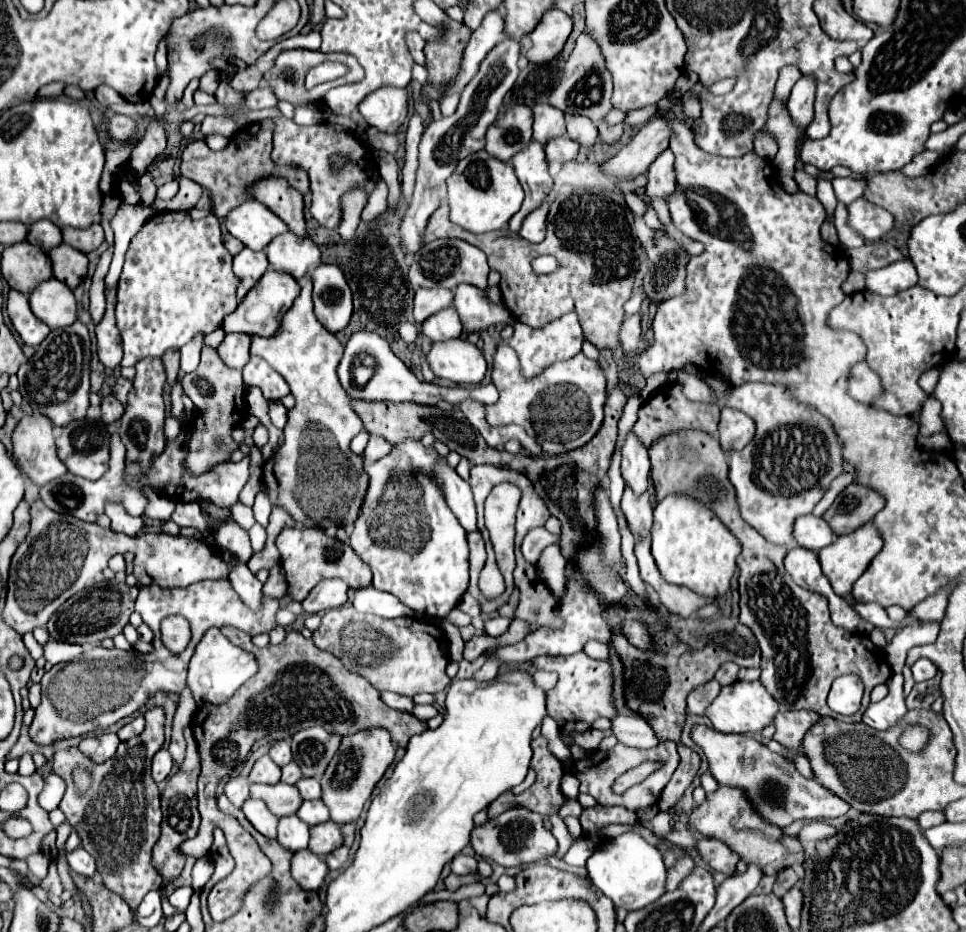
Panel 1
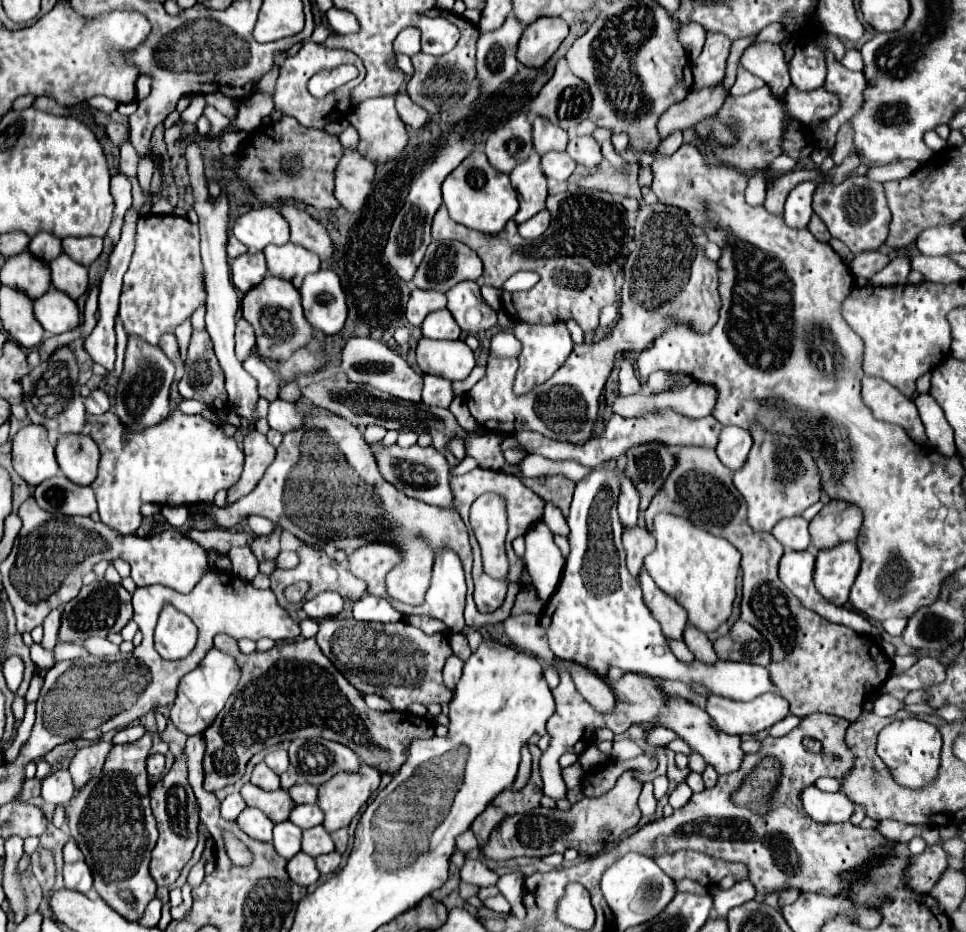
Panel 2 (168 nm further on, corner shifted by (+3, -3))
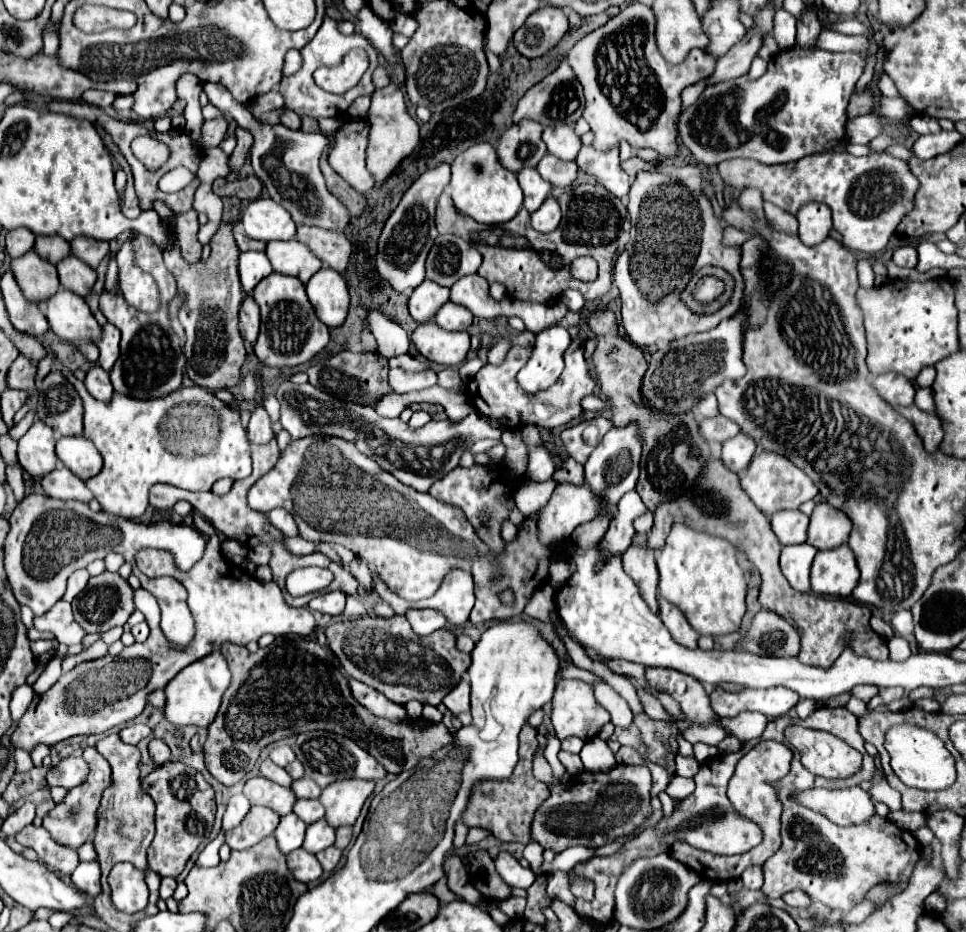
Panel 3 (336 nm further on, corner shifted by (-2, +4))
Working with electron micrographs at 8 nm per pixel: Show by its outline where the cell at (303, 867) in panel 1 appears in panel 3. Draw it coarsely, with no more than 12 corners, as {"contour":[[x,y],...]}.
{"contour":[[303,847],[287,855],[293,877],[303,883],[321,875],[321,865]]}

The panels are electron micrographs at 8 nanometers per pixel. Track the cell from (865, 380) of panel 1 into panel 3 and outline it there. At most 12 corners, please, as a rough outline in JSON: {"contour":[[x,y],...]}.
{"contour":[[897,373],[871,381],[893,407],[911,407],[915,387]]}

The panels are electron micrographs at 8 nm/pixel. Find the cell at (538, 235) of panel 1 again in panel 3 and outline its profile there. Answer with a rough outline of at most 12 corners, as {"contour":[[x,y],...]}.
{"contour":[[555,197],[535,213],[535,231],[549,233],[559,225],[561,211]]}

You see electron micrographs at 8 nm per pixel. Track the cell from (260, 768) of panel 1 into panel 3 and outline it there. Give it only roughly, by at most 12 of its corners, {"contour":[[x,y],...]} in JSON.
{"contour":[[263,759],[261,775],[291,787],[293,779],[271,759]]}

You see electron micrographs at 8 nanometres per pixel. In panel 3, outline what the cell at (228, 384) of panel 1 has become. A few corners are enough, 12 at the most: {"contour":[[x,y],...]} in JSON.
{"contour":[[231,223],[211,257],[163,251],[185,293],[187,375],[233,389],[245,361],[241,281]]}

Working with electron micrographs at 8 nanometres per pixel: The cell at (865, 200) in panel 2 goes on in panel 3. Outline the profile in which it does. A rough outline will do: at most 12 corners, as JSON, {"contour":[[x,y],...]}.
{"contour":[[827,151],[719,175],[793,215],[829,205],[851,251],[885,249],[919,181],[887,153]]}

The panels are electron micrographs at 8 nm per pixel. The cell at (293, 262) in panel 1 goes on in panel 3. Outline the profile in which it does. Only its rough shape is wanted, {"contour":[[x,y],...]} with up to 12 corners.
{"contour":[[297,239],[269,241],[273,271],[307,283],[323,265]]}

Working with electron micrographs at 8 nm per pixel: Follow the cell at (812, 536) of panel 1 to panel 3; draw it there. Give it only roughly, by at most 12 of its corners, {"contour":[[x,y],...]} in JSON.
{"contour":[[773,513],[771,527],[783,545],[805,543],[809,517]]}

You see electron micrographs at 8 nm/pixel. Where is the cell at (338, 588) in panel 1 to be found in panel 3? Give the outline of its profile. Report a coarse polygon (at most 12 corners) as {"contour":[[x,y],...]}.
{"contour":[[325,591],[307,607],[337,617],[345,609],[343,591]]}

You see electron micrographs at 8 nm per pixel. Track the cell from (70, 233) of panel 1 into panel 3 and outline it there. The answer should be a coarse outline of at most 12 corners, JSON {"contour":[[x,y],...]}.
{"contour":[[79,235],[71,253],[97,269],[109,243]]}

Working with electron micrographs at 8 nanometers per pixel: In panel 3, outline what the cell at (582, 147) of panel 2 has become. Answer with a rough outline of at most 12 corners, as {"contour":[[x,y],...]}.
{"contour":[[581,147],[579,169],[627,199],[631,179],[619,167],[619,147]]}

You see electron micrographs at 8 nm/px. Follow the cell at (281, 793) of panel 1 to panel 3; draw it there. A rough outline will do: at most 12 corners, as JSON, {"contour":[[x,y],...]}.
{"contour":[[261,775],[251,777],[243,795],[279,815],[293,811],[295,793]]}

